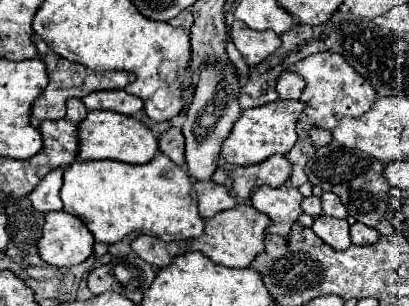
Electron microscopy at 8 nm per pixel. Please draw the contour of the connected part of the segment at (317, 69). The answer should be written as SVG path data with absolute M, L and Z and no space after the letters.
M333 51L309 55L303 61L297 61L295 65L287 67L287 71L297 73L305 79L307 85L303 89L301 103L305 105L305 115L315 123L315 127L321 129L335 129L335 125L339 125L339 119L345 115L359 117L367 113L377 99L371 83L367 83L367 79L363 79L351 65L345 63L343 57Z

